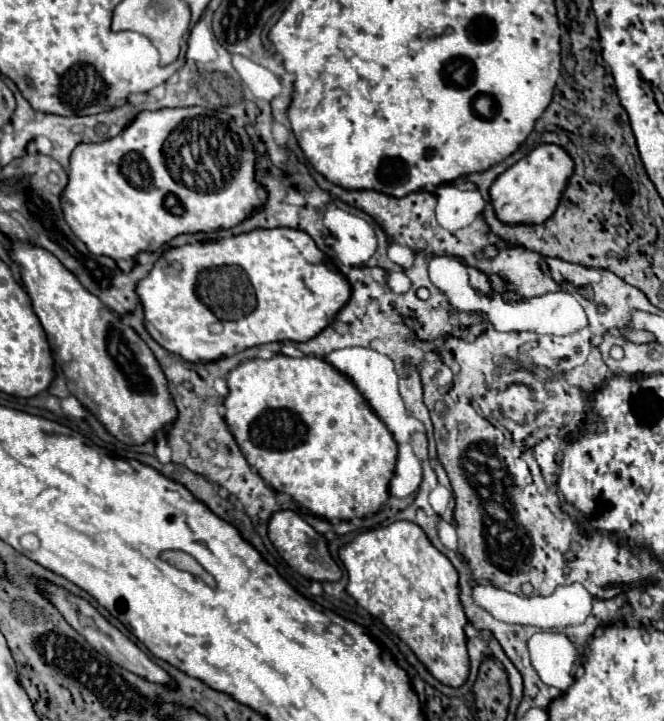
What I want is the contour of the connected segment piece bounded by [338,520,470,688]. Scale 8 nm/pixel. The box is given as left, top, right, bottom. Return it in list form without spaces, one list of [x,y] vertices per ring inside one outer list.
[[[398,520],[390,526],[358,534],[352,542],[340,546],[338,558],[348,572],[346,592],[358,602],[358,606],[368,610],[374,618],[382,620],[384,626],[388,626],[402,642],[406,642],[436,680],[454,688],[462,686],[470,672],[470,660],[464,634],[468,618],[458,598],[458,572],[452,562],[428,542],[424,530],[420,530],[420,526],[416,526],[414,522]]]

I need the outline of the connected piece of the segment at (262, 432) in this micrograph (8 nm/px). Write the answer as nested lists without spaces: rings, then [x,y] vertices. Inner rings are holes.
[[[276,354],[276,356],[268,358],[268,360],[252,358],[252,360],[246,360],[246,362],[238,364],[234,370],[230,370],[230,374],[226,378],[226,384],[228,384],[228,396],[224,398],[224,408],[226,408],[224,420],[226,420],[234,440],[238,442],[244,458],[248,460],[248,464],[258,470],[258,474],[262,476],[262,480],[270,488],[274,488],[276,492],[290,494],[292,500],[296,500],[300,506],[310,508],[310,512],[314,512],[316,516],[322,516],[326,520],[364,518],[368,514],[378,512],[378,508],[388,500],[388,484],[390,484],[390,478],[394,474],[396,456],[398,456],[398,444],[394,442],[392,434],[382,424],[382,420],[372,412],[372,408],[368,406],[364,396],[356,390],[356,386],[344,374],[340,374],[336,368],[332,368],[324,358],[318,358],[318,356],[290,358],[290,356],[284,356],[284,354]]]

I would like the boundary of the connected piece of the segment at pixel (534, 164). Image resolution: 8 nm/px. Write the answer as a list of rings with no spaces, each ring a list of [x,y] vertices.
[[[542,144],[534,148],[528,156],[524,156],[514,166],[510,166],[504,174],[500,174],[496,182],[492,182],[490,198],[494,204],[496,218],[500,218],[500,222],[504,224],[546,222],[554,214],[572,170],[574,170],[574,162],[560,146]]]

